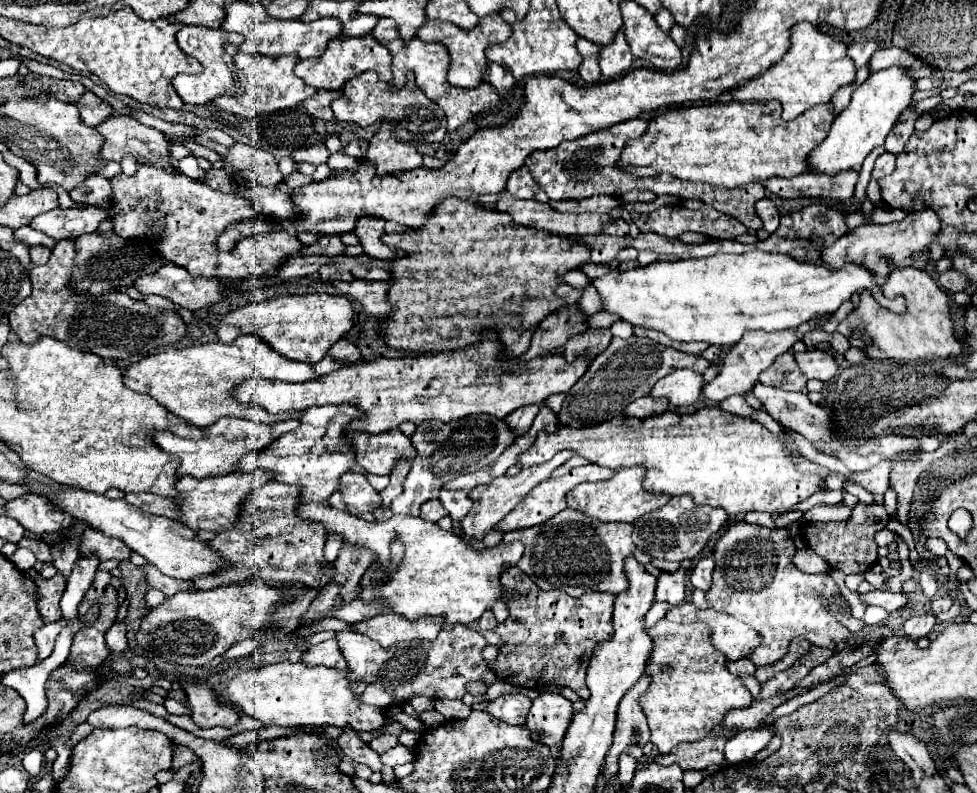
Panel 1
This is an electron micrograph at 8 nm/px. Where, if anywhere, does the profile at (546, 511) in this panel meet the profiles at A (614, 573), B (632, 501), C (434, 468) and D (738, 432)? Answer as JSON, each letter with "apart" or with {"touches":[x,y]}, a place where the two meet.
{"A":{"touches":[535,524]},"B":{"touches":[584,482]},"C":"apart","D":{"touches":[602,467]}}

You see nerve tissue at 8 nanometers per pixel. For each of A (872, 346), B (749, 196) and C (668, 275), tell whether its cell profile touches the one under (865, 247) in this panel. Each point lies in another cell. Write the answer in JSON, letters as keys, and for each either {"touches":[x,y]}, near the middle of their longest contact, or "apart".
{"A":{"touches":[899,267]},"B":"apart","C":{"touches":[861,266]}}

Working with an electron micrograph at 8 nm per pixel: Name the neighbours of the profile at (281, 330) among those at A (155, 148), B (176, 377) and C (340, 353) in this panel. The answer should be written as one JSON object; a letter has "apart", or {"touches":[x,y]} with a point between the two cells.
{"A":"apart","B":{"touches":[268,347]},"C":{"touches":[333,344]}}

